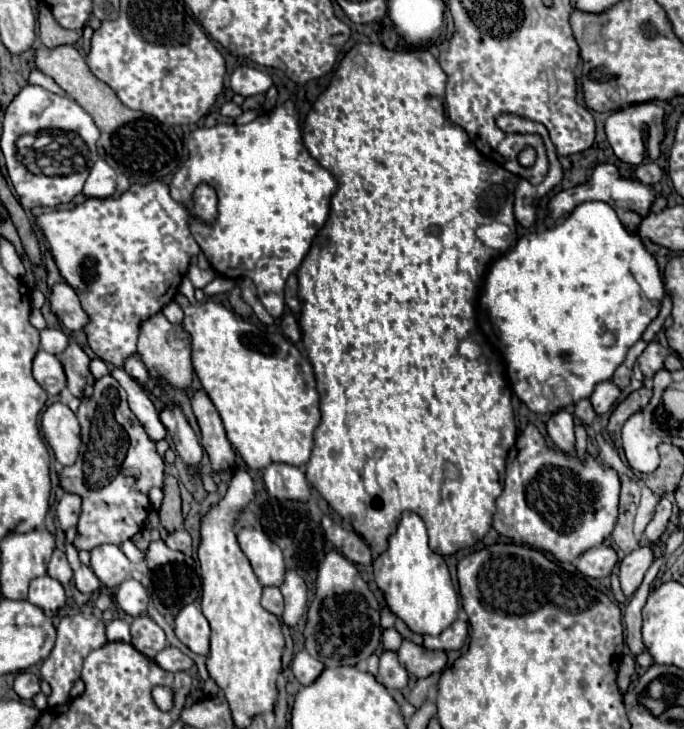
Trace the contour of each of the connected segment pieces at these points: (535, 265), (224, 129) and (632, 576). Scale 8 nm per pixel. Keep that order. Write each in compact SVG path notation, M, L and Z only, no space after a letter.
M584 202L580 204L560 226L540 232L540 234L526 234L518 240L514 250L500 256L488 270L486 282L484 282L484 296L478 306L478 324L484 332L484 336L490 340L492 346L498 348L498 352L504 356L508 380L516 392L516 396L538 414L554 414L562 410L564 406L576 404L582 398L590 398L594 392L594 386L600 382L606 382L612 378L616 368L624 362L626 352L630 346L634 346L642 332L648 328L648 324L658 316L660 300L664 298L664 284L656 266L654 256L644 248L640 238L636 234L628 234L624 226L620 226L620 220L616 218L616 212L606 202Z
M284 102L280 106L276 106L272 112L268 114L262 114L258 116L256 120L252 120L250 124L218 124L218 126L212 126L212 128L196 128L190 138L188 138L188 150L190 150L190 156L188 160L180 166L180 170L173 175L172 182L170 182L170 194L176 202L182 202L188 210L190 210L190 192L200 186L202 182L212 186L218 194L218 216L216 216L216 222L214 224L204 224L200 218L192 218L190 220L190 230L192 230L192 236L194 240L200 244L202 252L206 254L208 262L212 264L212 268L220 274L220 276L226 276L226 278L252 278L252 282L256 284L256 290L258 290L258 296L264 304L264 308L274 316L274 318L280 318L282 312L284 312L284 284L286 284L286 278L296 272L296 268L300 266L302 258L306 256L306 252L310 250L310 244L312 244L312 238L316 236L316 232L326 224L328 220L328 212L330 212L330 200L338 188L338 182L336 178L326 170L322 168L312 156L310 152L306 150L304 142L302 142L302 134L300 134L300 116L294 108L292 102Z
M642 546L636 552L628 554L622 562L620 562L620 582L622 582L622 592L624 596L632 596L638 586L642 584L644 572L650 568L652 564L652 548L650 546Z

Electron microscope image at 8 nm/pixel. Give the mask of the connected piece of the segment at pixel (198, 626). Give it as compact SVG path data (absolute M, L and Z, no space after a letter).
M188 604L180 614L176 616L176 628L174 628L178 640L186 644L194 654L208 656L210 652L210 626L204 614L200 612L198 604Z

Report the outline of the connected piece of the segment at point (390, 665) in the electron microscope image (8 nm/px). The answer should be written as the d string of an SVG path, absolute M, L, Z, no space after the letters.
M384 652L380 656L380 682L388 690L402 690L408 684L408 672L400 666L394 652Z

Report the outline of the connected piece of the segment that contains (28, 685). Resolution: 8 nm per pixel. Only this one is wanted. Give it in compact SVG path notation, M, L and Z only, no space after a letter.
M20 672L14 680L14 692L22 696L22 700L30 700L40 692L40 680L32 672Z

